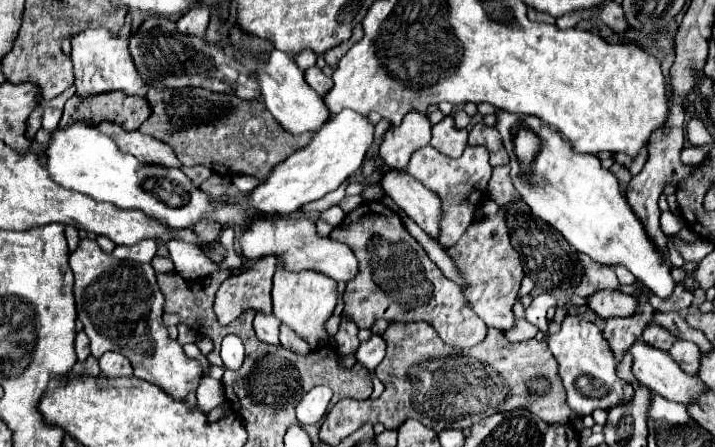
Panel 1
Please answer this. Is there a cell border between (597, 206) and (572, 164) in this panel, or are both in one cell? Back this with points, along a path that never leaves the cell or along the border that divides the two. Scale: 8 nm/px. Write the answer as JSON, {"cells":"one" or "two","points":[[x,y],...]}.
{"cells":"one","points":[[582,191]]}

